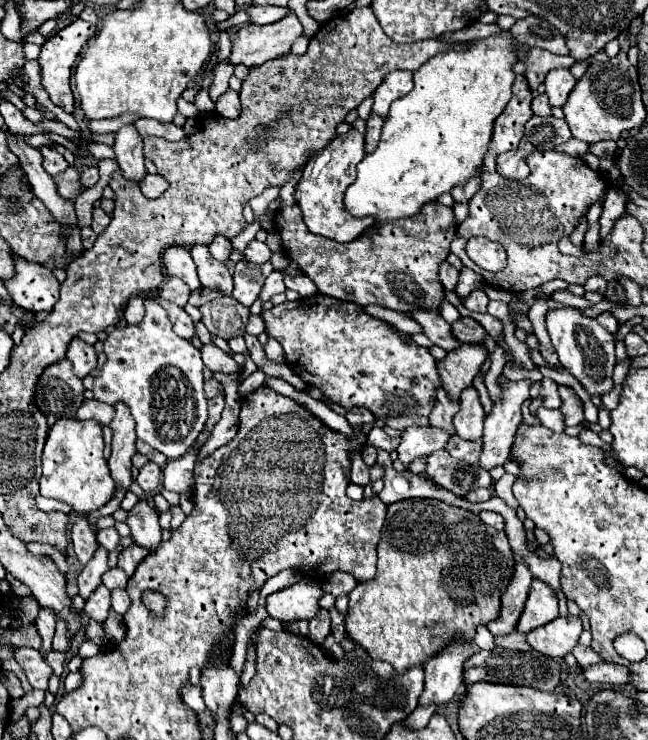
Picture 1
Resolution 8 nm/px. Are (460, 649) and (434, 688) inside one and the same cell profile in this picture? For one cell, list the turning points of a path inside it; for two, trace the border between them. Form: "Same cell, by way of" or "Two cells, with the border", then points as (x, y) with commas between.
Same cell, by way of (439, 677)

